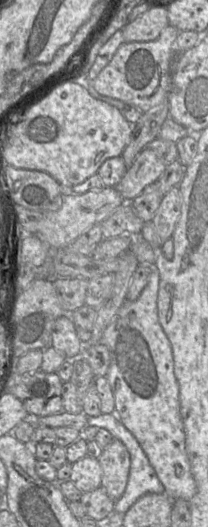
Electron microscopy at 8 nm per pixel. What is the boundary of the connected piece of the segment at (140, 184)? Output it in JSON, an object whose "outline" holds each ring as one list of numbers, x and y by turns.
{"outline":[[145,147,128,167,125,175,115,186,125,202,131,202,144,188,158,181,167,165,149,147]]}

